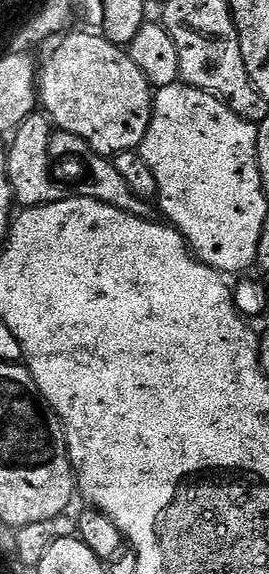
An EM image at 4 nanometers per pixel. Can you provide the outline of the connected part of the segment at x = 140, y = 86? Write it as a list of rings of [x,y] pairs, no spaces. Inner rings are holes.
[[[66,32],[61,35],[53,44],[45,47],[46,55],[43,56],[42,62],[40,58],[40,65],[38,66],[38,81],[36,83],[38,88],[37,101],[40,103],[41,109],[44,111],[47,119],[57,129],[68,132],[72,136],[80,136],[80,140],[84,140],[87,147],[95,154],[104,154],[113,156],[124,152],[125,150],[138,150],[142,145],[144,136],[148,132],[148,124],[150,123],[150,113],[154,107],[154,100],[152,97],[152,88],[148,84],[148,80],[144,80],[144,76],[140,72],[140,68],[136,68],[136,64],[132,64],[129,53],[123,47],[112,44],[107,38],[102,37],[98,32],[86,32],[90,34],[70,34]]]

